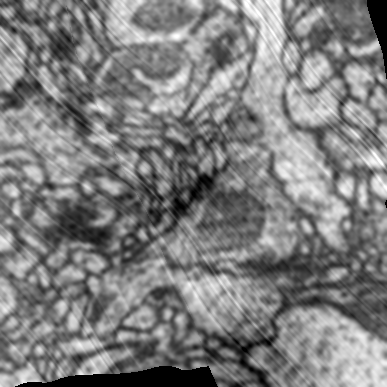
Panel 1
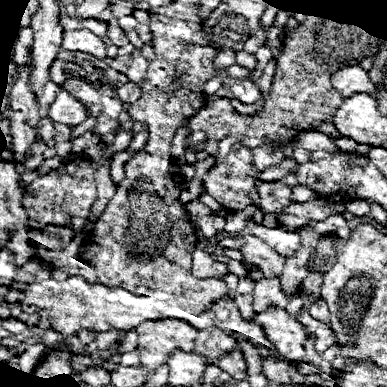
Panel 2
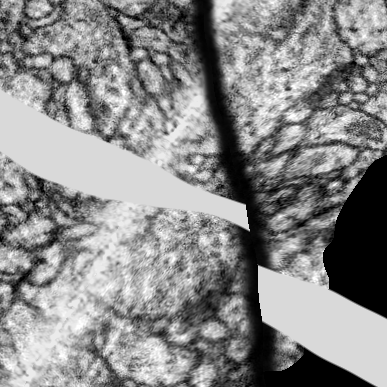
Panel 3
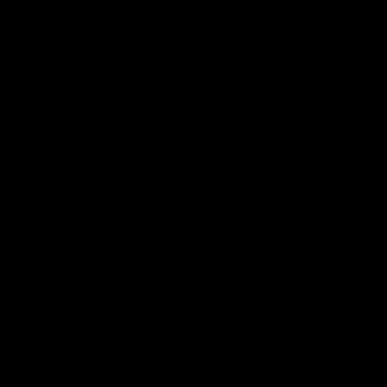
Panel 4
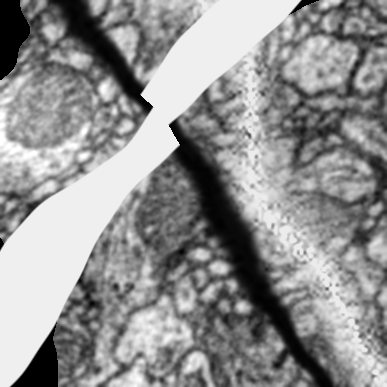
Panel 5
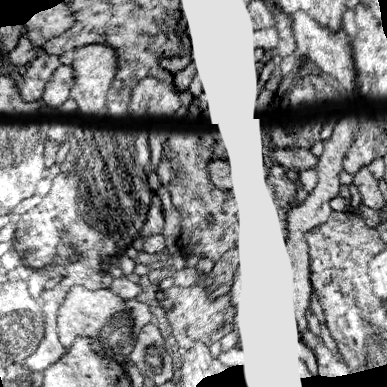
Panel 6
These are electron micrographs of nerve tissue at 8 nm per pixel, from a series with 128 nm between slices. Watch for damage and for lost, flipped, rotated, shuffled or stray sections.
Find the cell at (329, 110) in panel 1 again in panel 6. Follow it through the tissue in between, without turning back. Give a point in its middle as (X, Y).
(96, 68)

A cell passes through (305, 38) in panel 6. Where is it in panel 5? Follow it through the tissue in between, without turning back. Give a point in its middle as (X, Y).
(368, 133)

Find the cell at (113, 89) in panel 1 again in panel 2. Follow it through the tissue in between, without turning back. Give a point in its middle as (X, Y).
(322, 242)

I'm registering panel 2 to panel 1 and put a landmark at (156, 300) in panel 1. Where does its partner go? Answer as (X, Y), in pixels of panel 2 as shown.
(71, 128)

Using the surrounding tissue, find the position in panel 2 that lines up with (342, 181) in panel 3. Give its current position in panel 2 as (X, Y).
(49, 115)

